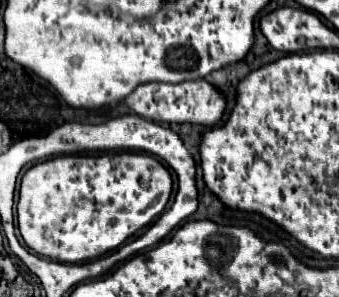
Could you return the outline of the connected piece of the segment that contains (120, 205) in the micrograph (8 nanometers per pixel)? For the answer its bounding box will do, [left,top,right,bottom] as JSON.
[18,152,172,262]

